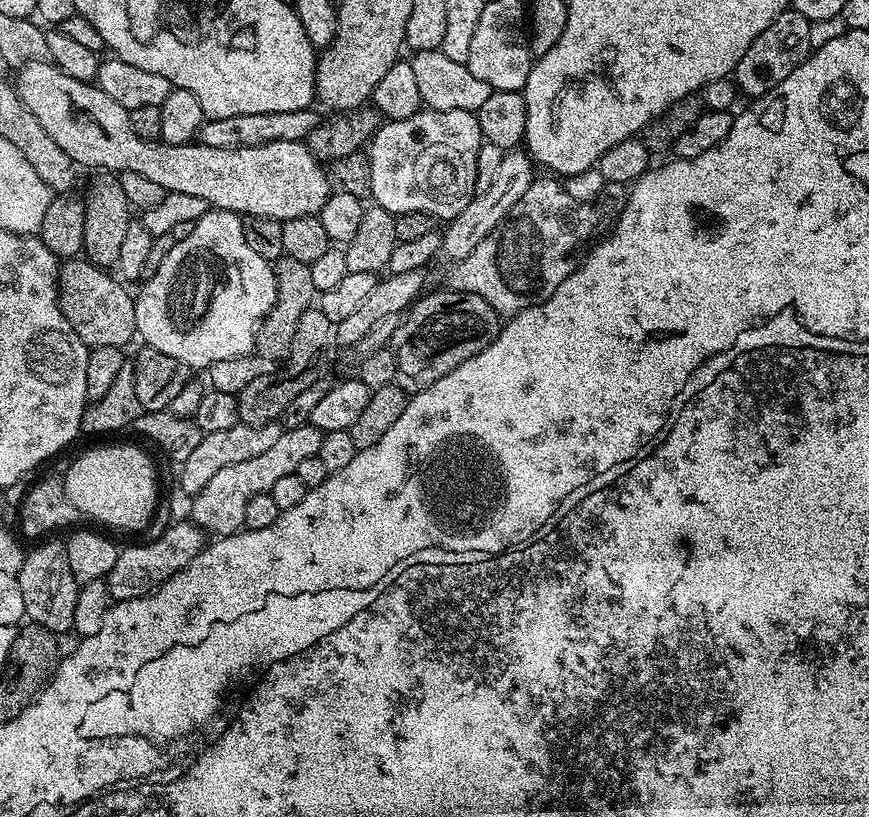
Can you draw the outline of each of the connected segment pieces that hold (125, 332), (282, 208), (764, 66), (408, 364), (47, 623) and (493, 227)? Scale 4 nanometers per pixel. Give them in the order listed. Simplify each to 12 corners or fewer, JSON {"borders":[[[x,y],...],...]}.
{"borders":[[[87,258],[60,264],[58,303],[88,349],[124,348],[136,301]],[[47,58],[26,110],[81,169],[283,222],[320,213],[304,140],[214,150],[134,134],[128,110]],[[778,14],[736,63],[735,86],[764,96],[812,51],[808,19]],[[478,294],[421,295],[390,344],[396,379],[434,386],[500,333]],[[65,543],[25,553],[17,577],[25,617],[54,633],[73,629],[80,585]],[[505,151],[486,190],[447,221],[440,256],[466,258],[530,190],[534,161]]]}

